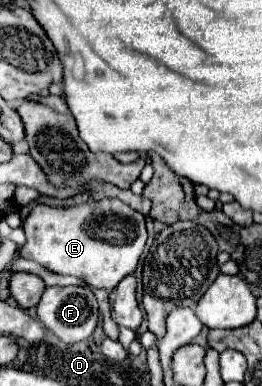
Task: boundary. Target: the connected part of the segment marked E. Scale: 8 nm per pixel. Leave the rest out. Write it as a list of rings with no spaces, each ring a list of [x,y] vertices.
[[[118,198],[86,202],[74,208],[52,208],[38,204],[22,224],[26,244],[20,256],[42,264],[56,274],[70,274],[92,288],[112,290],[124,276],[138,266],[146,244],[144,216]]]

